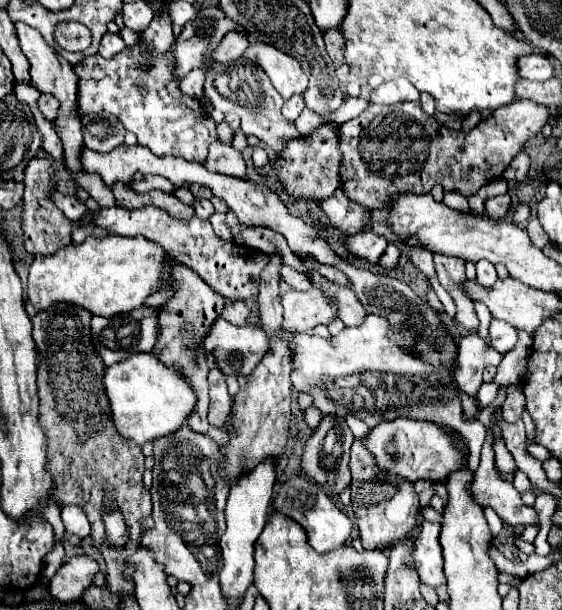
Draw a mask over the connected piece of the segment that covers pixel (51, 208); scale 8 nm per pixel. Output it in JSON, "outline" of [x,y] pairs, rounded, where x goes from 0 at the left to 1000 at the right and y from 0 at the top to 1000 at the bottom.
{"outline":[[[60,257],[46,274],[43,293],[43,343],[39,343],[39,379],[43,379],[43,405],[53,418],[89,418],[103,408],[125,402],[128,366],[107,349],[107,343],[93,333],[89,316],[100,310],[96,274],[85,257]]]}

